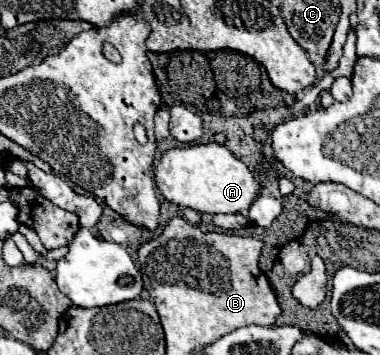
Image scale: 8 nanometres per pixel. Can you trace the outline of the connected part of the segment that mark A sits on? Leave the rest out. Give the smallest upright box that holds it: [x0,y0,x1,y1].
[154,143,264,215]

